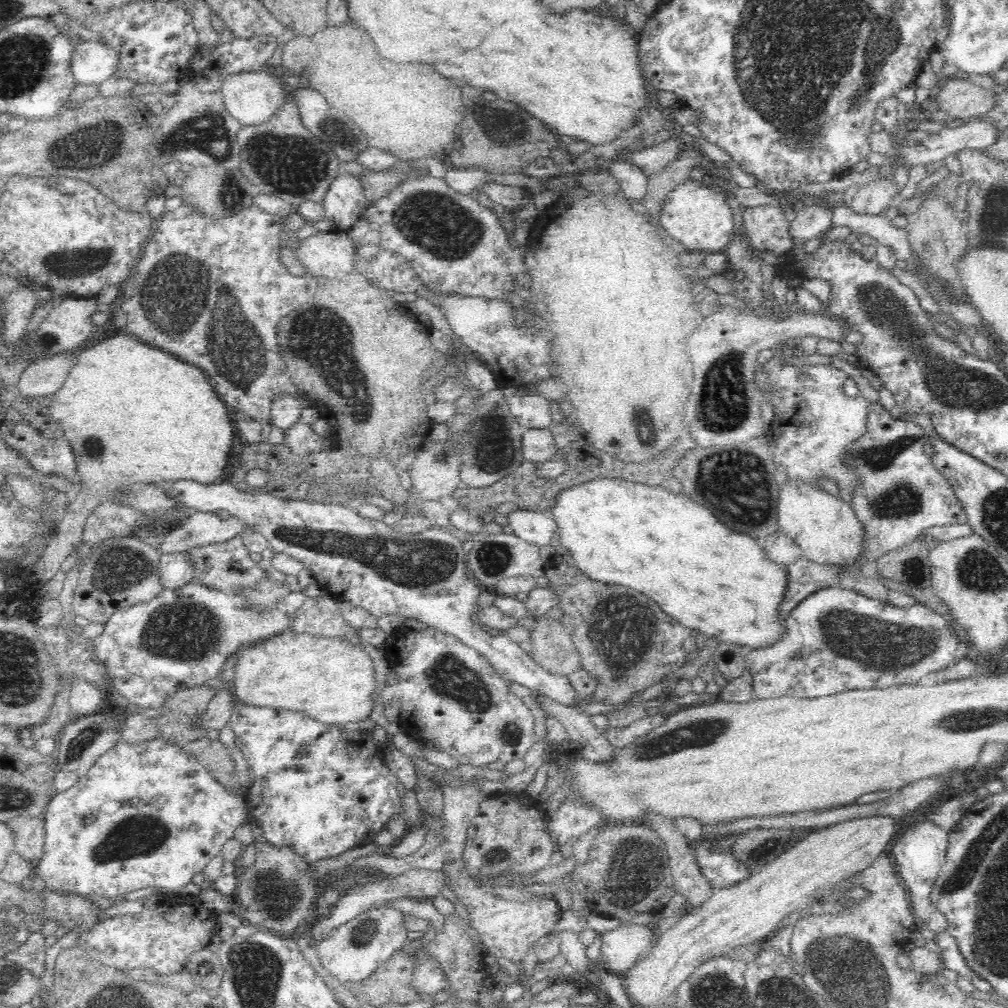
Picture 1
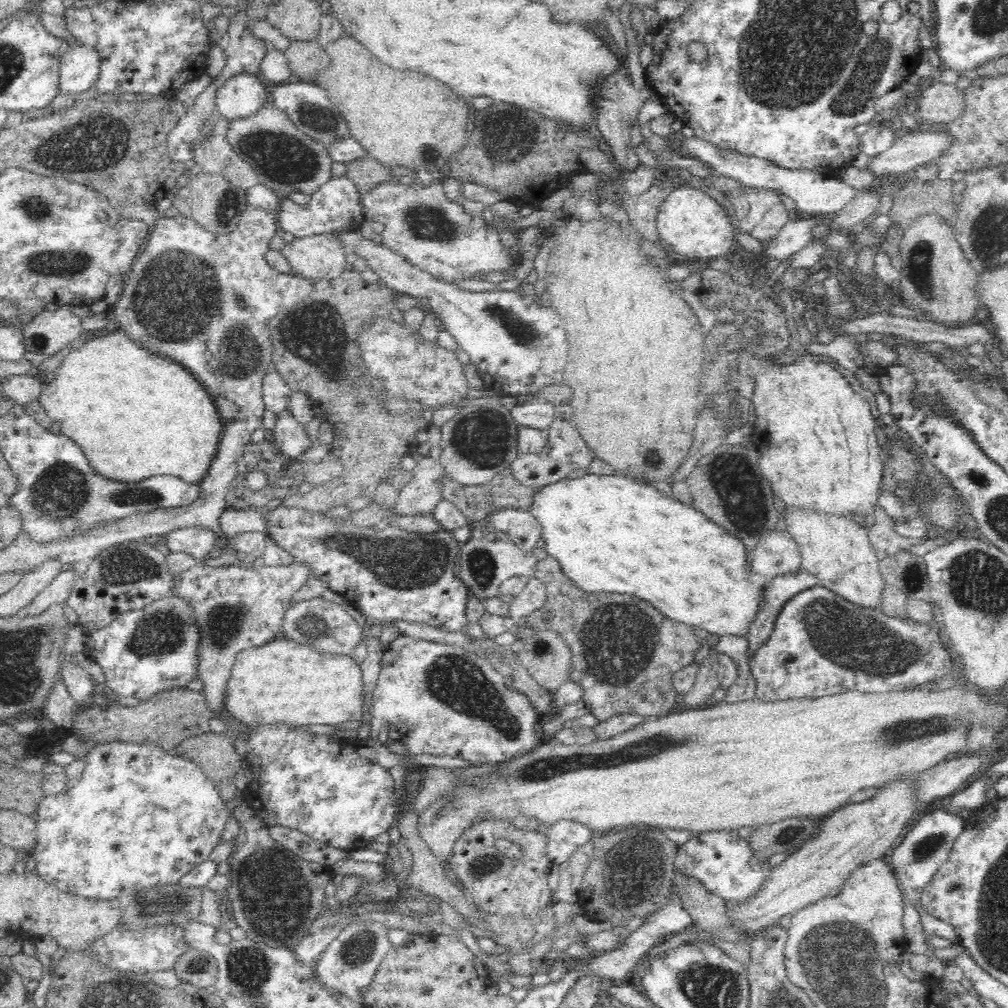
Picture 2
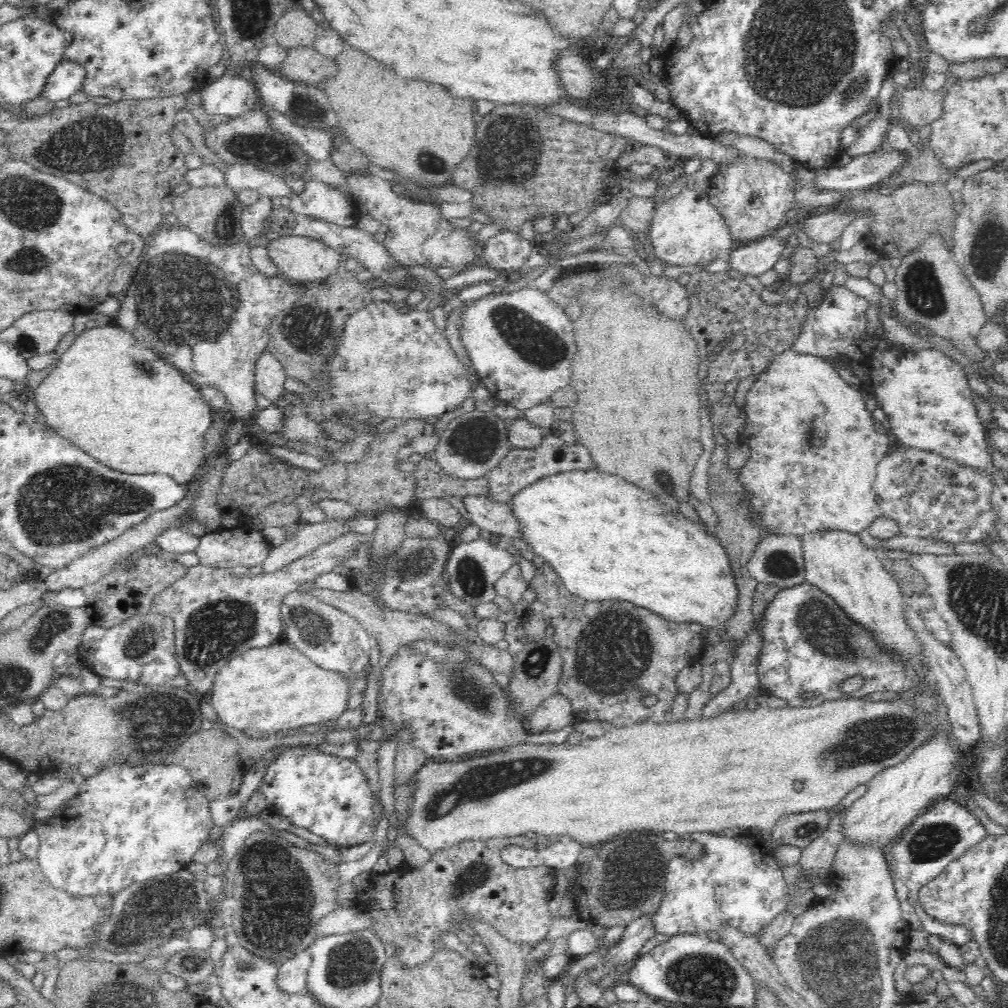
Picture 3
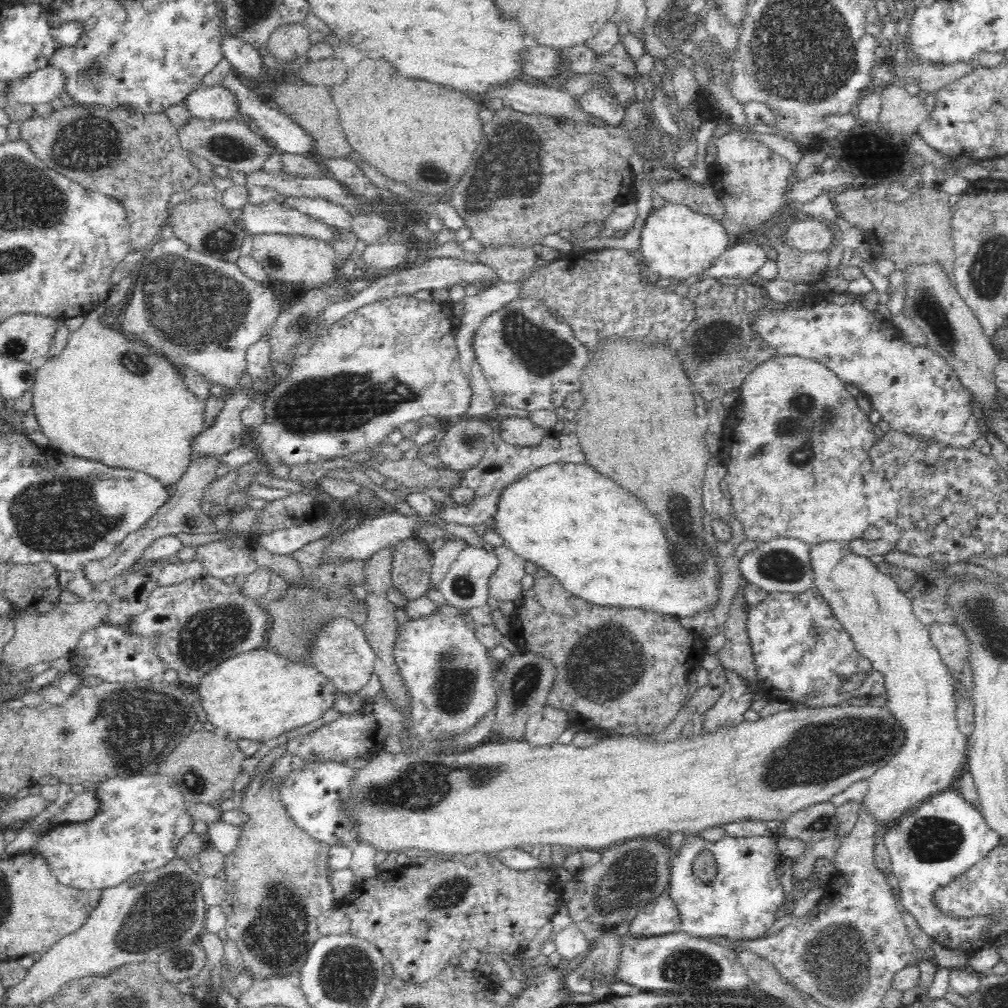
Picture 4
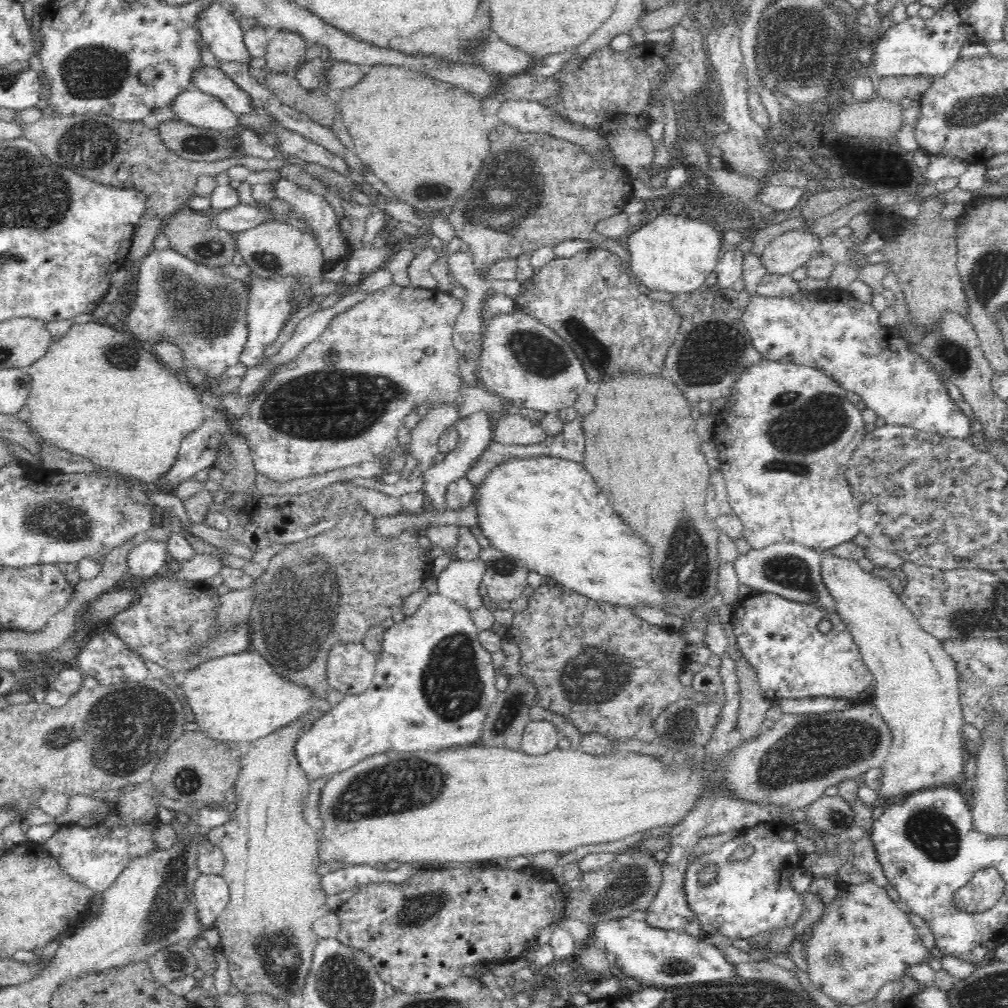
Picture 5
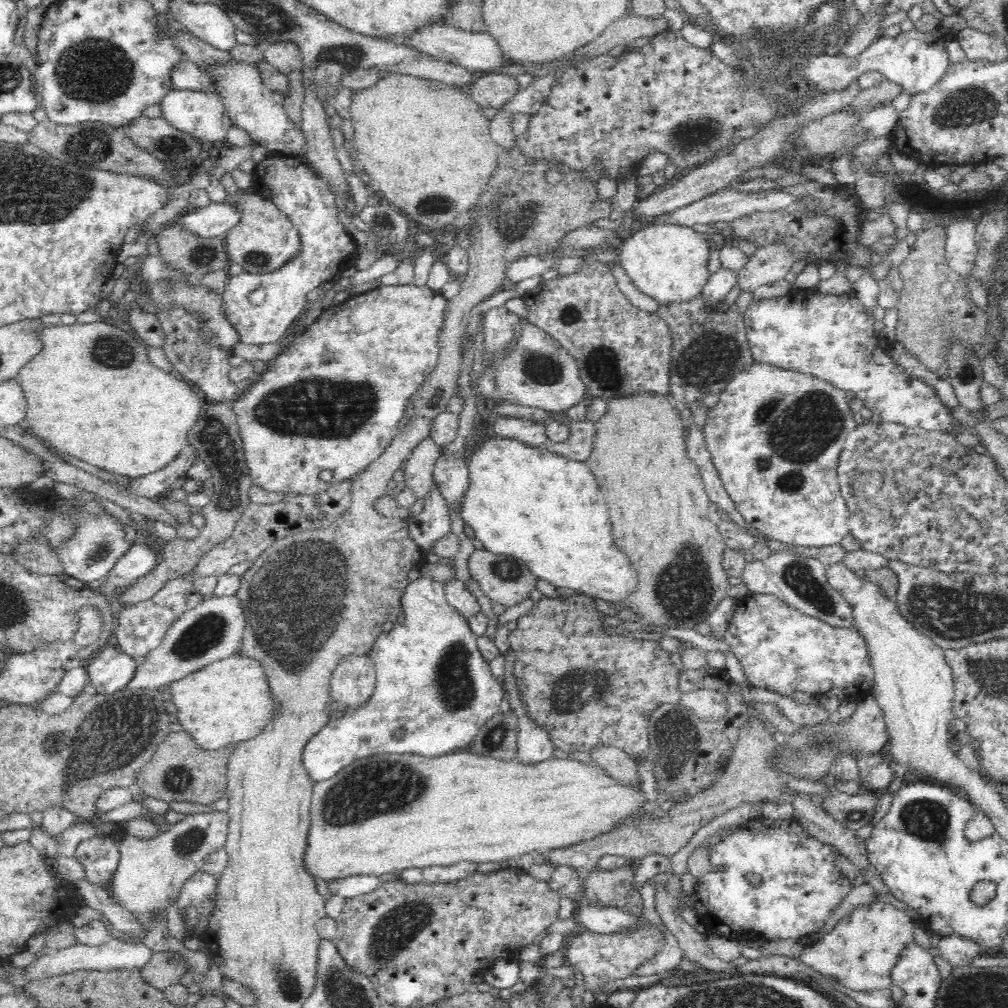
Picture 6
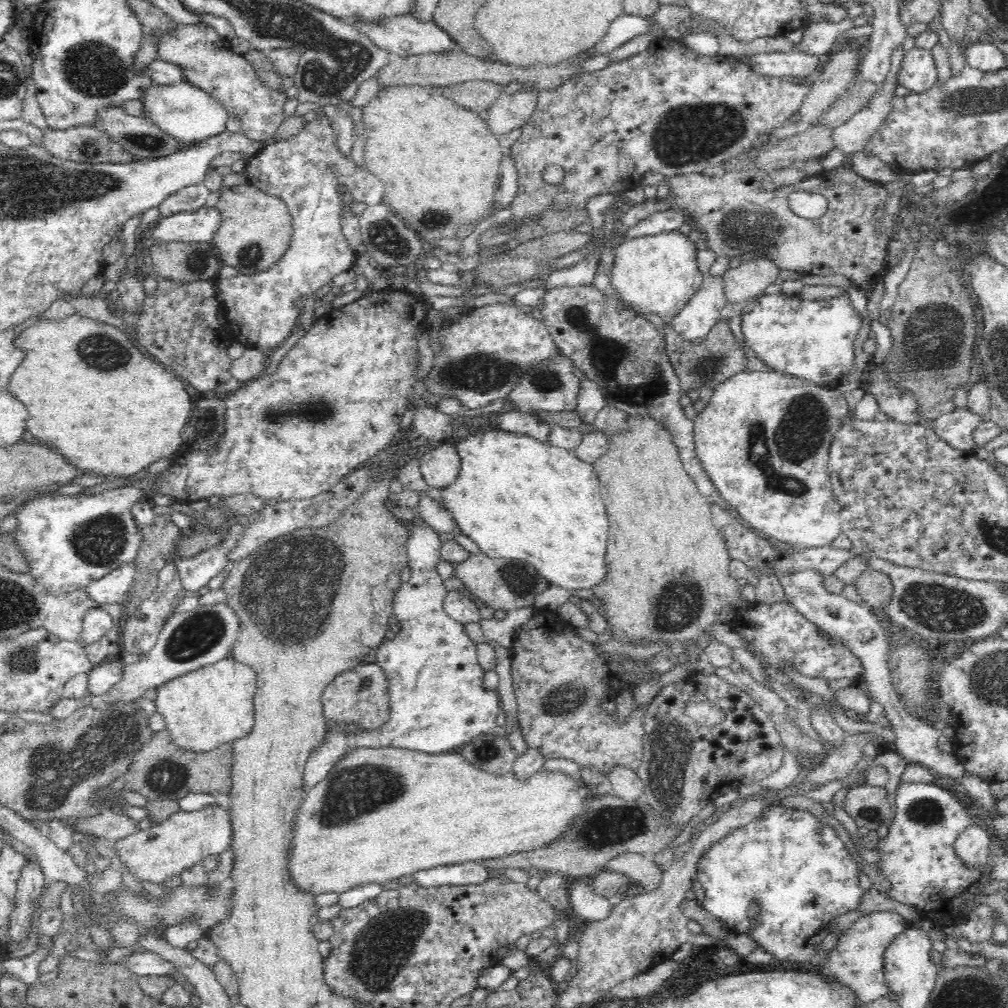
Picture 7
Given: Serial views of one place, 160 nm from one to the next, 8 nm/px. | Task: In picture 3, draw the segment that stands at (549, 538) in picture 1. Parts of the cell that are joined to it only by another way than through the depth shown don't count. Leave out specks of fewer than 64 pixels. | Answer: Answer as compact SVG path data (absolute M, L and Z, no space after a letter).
M466 496L463 500L471 522L480 529L507 536L512 540L524 540L522 523L514 516L512 500L503 503L484 496Z

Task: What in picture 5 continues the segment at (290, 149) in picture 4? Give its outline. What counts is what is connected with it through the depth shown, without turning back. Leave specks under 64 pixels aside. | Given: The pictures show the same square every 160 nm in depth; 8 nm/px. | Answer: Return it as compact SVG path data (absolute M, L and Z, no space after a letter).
M205 67L194 74L194 85L202 92L212 93L222 99L226 106L240 116L249 116L254 112L252 96L245 92L226 72L219 67Z

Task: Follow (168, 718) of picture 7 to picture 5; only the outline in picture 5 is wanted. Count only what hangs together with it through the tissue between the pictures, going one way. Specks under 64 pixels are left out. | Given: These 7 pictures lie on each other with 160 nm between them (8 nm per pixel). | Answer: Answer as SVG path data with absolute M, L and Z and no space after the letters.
M252 650L203 663L198 669L180 677L180 687L186 694L187 702L190 702L192 719L199 724L200 730L225 744L230 741L250 743L260 740L311 715L320 719L333 705L328 698L321 698L313 692L312 688L283 678L262 654Z

